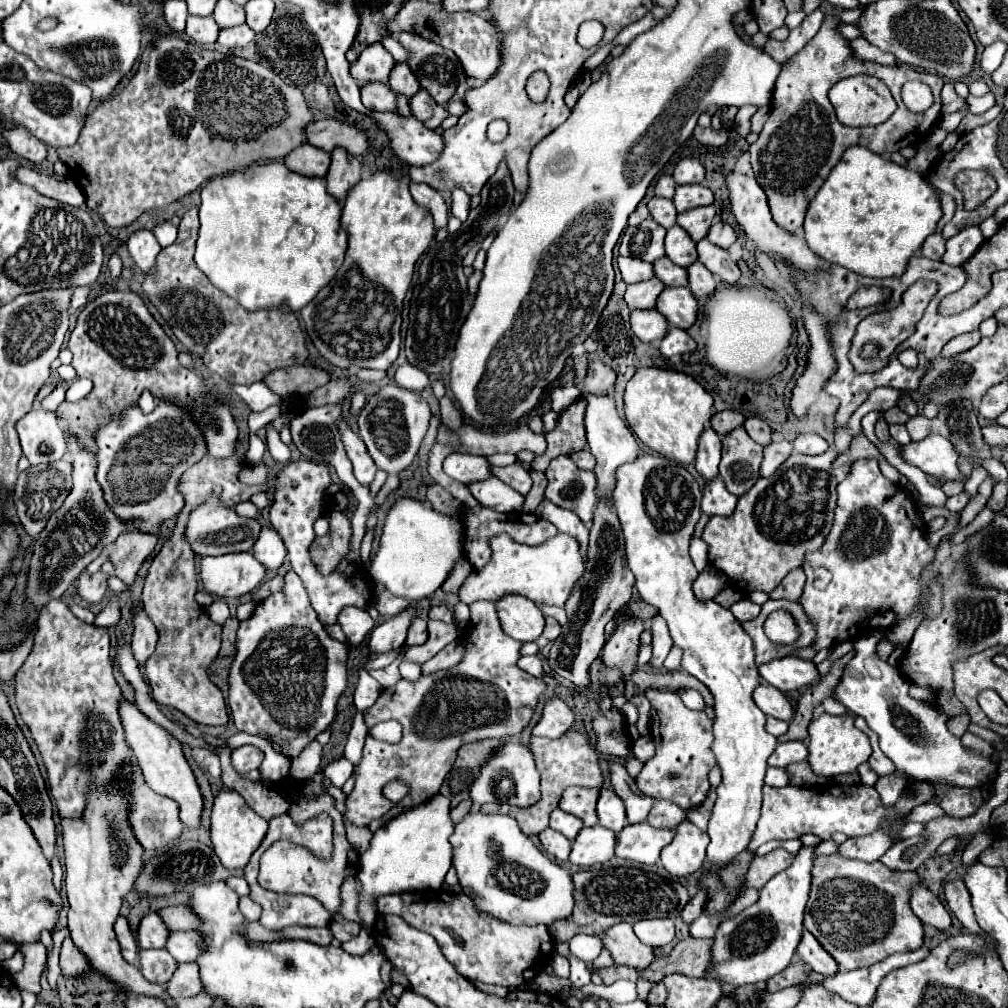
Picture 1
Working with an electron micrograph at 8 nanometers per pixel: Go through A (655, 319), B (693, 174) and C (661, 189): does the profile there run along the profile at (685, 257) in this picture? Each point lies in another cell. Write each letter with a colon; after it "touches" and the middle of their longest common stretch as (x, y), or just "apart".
A: apart
B: apart
C: apart

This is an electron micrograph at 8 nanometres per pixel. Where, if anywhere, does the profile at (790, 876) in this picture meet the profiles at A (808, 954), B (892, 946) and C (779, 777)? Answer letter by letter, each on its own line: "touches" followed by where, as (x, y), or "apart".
A: touches (800, 941)
B: touches (809, 887)
C: apart

